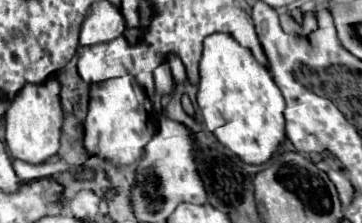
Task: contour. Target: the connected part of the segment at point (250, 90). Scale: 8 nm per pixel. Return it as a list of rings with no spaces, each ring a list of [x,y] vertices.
[[[212,34],[204,42],[198,106],[206,128],[215,130],[213,134],[220,144],[224,144],[246,164],[264,166],[288,138],[284,124],[286,102],[280,88],[276,86],[268,68],[258,64],[252,52],[234,42],[230,34]]]

